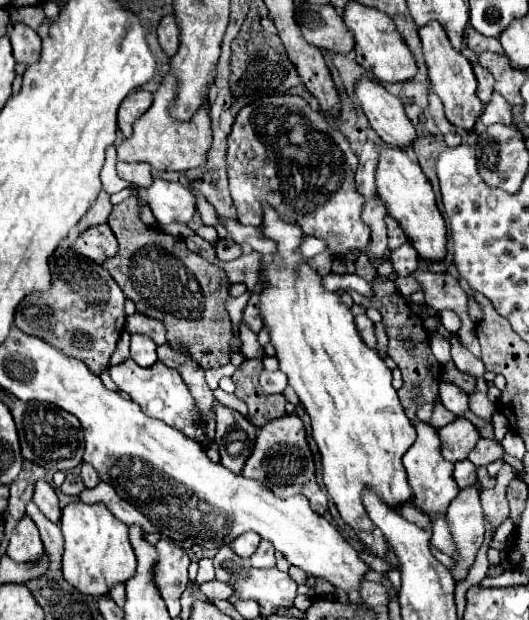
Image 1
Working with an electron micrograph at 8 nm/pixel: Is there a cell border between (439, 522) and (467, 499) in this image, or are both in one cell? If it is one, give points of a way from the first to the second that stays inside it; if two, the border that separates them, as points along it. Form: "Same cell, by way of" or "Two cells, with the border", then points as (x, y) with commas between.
Two cells, with the border (446, 514), (446, 520), (449, 526), (451, 539), (453, 540), (456, 549), (456, 554), (452, 556)

